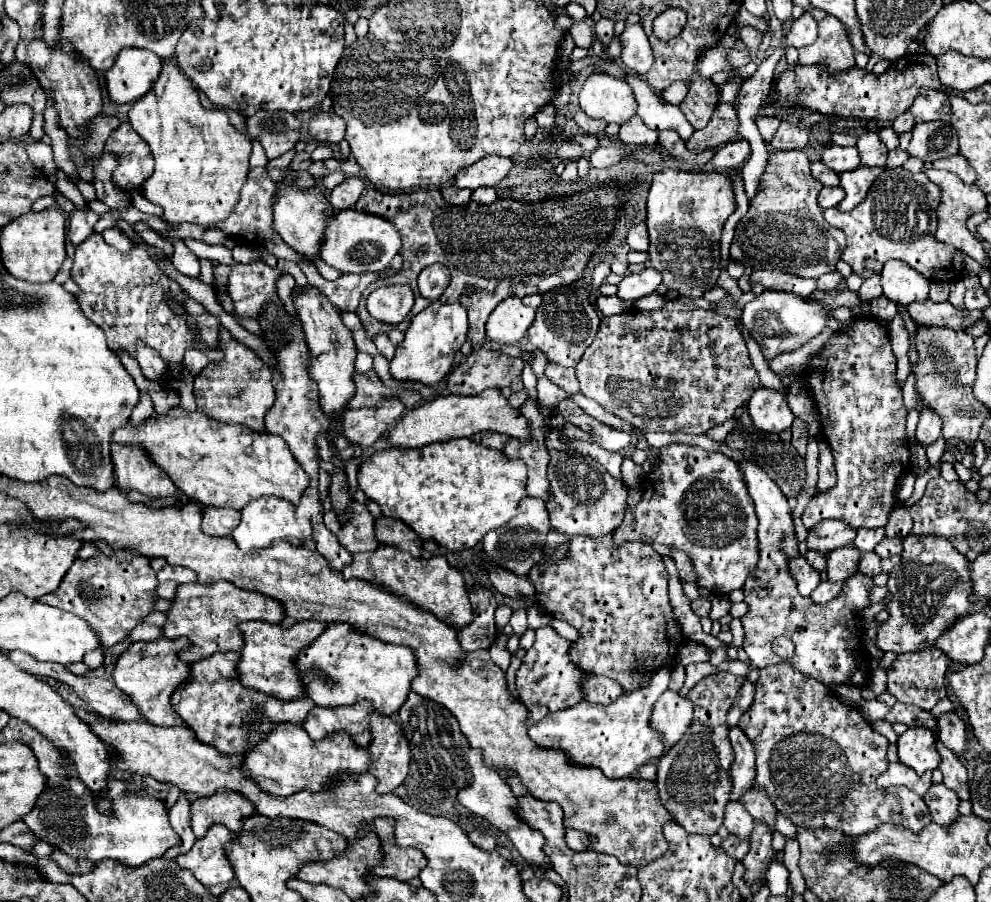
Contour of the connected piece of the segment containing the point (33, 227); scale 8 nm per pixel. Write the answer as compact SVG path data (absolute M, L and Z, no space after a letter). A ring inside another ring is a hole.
M57 208L29 212L1 230L1 258L7 272L25 282L51 282L65 260L65 214Z

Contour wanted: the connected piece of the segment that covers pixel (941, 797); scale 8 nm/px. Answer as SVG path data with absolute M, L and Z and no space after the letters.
M933 784L927 794L923 796L933 822L937 824L951 824L951 820L955 820L955 816L959 816L957 806L959 806L959 798L955 792L951 792L945 784Z

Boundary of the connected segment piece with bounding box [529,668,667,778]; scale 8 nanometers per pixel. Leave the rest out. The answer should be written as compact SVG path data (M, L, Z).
M661 668L655 674L655 680L651 682L651 688L643 690L643 692L633 692L633 694L623 694L619 696L615 702L603 706L603 704L591 704L591 702L579 702L571 708L553 712L551 716L543 718L539 724L529 728L529 736L533 738L535 744L545 746L545 748L561 748L569 754L569 758L577 764L583 766L595 766L599 770L603 770L605 776L609 778L627 778L631 776L639 766L649 764L657 758L663 756L663 734L657 732L655 728L651 728L651 712L653 712L653 704L657 700L657 696L667 688L667 670Z

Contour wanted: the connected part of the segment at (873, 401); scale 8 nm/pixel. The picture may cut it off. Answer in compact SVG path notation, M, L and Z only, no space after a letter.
M861 318L855 320L853 326L833 334L819 358L813 360L811 372L807 374L807 384L813 390L823 434L835 456L837 484L807 504L803 512L805 528L809 530L821 520L829 518L843 520L855 530L887 526L891 512L901 506L901 500L897 498L897 482L901 474L911 468L911 450L907 446L905 432L907 410L903 404L901 388L897 386L895 356L887 332L881 330L873 318Z

